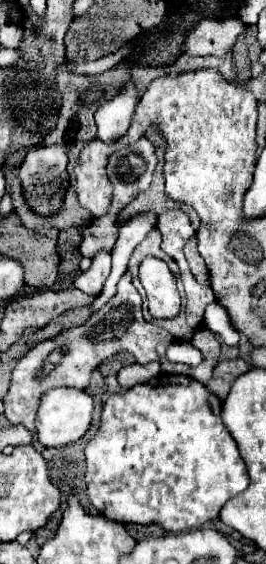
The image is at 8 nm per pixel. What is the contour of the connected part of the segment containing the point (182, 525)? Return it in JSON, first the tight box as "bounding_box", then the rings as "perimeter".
{"bounding_box":[84,374,250,532],"perimeter":[[[158,374],[150,382],[136,384],[132,388],[128,388],[124,394],[112,394],[103,406],[100,428],[98,428],[96,436],[86,446],[84,482],[86,482],[86,494],[90,498],[90,504],[96,510],[100,510],[102,516],[106,516],[106,518],[110,518],[114,522],[122,522],[122,524],[160,524],[166,532],[182,532],[182,530],[190,530],[190,528],[202,528],[202,524],[216,520],[218,514],[220,514],[220,508],[230,498],[234,498],[236,494],[244,492],[248,488],[248,482],[250,482],[248,472],[246,472],[246,464],[240,458],[236,440],[232,438],[230,430],[222,422],[222,416],[220,416],[222,410],[220,408],[222,408],[222,402],[204,384],[196,382],[194,378],[178,376],[178,374]]]}

